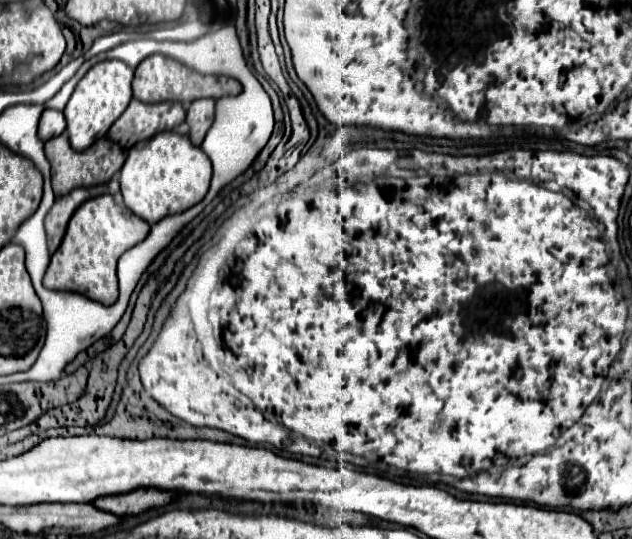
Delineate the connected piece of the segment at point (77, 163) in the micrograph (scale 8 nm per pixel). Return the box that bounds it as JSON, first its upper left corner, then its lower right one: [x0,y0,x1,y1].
[45,133,127,197]

